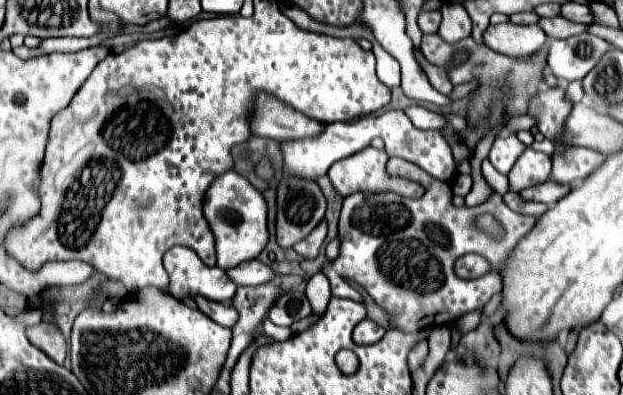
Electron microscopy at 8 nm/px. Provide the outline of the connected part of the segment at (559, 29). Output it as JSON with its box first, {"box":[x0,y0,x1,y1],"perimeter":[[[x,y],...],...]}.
{"box":[537,17,585,39],"perimeter":[[[541,17],[537,25],[539,25],[539,27],[547,33],[547,37],[551,37],[551,39],[565,39],[565,37],[571,37],[571,35],[577,35],[577,33],[583,33],[583,31],[585,31],[585,25],[567,21],[565,17],[551,17],[551,19]]]}

